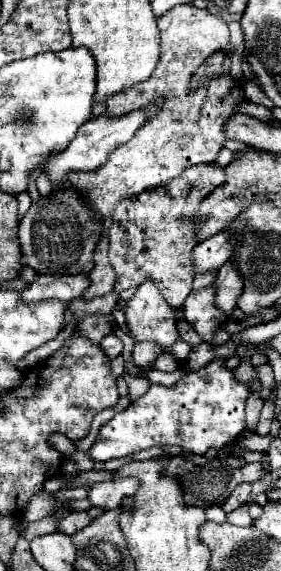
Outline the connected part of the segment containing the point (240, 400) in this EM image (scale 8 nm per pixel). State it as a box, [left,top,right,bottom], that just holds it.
[89,357,249,461]

